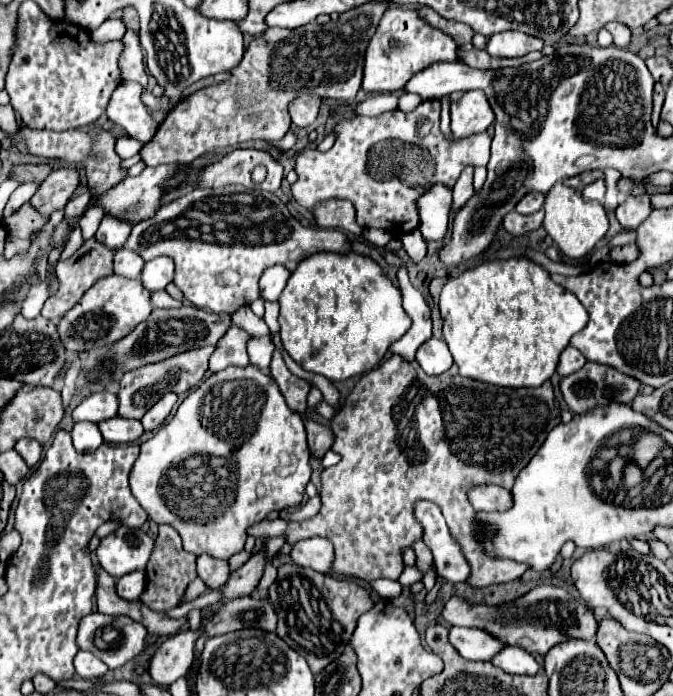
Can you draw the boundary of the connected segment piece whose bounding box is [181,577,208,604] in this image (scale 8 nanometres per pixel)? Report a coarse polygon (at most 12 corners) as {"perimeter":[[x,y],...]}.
{"perimeter":[[199,577],[187,587],[183,602],[192,601],[207,590]]}

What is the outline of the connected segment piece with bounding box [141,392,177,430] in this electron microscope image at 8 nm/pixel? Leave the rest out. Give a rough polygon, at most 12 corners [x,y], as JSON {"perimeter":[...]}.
{"perimeter":[[165,394],[141,418],[145,430],[165,422],[177,402],[177,394]]}

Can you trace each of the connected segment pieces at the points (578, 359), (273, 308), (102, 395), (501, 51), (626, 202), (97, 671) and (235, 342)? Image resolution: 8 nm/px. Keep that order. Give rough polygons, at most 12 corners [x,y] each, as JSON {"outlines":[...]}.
{"outlines":[[[567,346],[559,358],[559,376],[569,376],[587,362],[577,348]],[[265,301],[263,319],[270,333],[280,332],[279,304]],[[93,392],[73,410],[75,422],[117,416],[117,396]],[[515,30],[493,34],[487,52],[521,58],[543,40]],[[627,196],[615,214],[621,228],[637,230],[653,210],[651,196]],[[85,650],[75,656],[75,672],[97,680],[109,668]],[[231,326],[217,342],[209,370],[247,366],[245,344],[251,336]]]}

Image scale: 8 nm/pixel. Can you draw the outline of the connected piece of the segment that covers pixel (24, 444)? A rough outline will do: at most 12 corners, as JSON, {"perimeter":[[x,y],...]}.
{"perimeter":[[23,438],[15,450],[29,466],[41,460],[43,446],[37,440]]}

